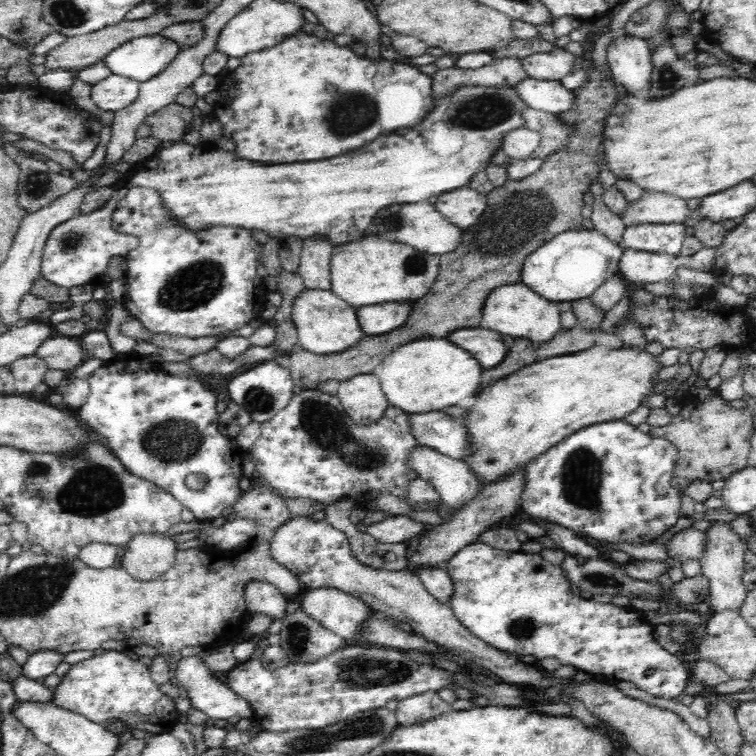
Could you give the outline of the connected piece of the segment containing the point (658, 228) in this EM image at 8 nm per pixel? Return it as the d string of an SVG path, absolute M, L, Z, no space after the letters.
M639 224L624 229L621 246L624 249L666 253L679 256L686 225L682 224Z

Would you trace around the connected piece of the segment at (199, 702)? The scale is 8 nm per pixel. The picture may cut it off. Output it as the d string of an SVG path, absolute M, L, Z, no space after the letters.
M182 657L177 664L175 676L179 684L187 690L186 696L191 701L191 706L201 710L210 720L226 720L235 716L240 719L255 718L252 704L238 696L226 684L218 681L202 658Z

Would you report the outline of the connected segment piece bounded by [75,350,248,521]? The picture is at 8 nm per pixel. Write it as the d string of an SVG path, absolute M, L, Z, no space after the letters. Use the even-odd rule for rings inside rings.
M134 350L116 354L111 361L104 362L104 365L90 374L87 381L90 385L89 397L86 404L75 410L75 413L86 426L102 436L106 445L124 462L131 474L165 489L183 508L192 511L198 521L222 517L222 511L239 500L248 484L242 469L246 451L235 443L234 438L221 433L216 394L206 390L204 382L198 382L198 378L187 375L166 373L160 363L148 360L146 355L140 355ZM190 474L206 475L206 487L198 491L190 490L185 482Z

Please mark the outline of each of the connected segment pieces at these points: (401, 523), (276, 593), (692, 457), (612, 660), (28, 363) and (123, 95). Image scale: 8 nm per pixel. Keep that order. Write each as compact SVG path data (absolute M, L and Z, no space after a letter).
M396 516L386 518L382 522L376 522L367 528L367 534L378 540L381 544L404 543L414 537L424 534L429 526L422 522L416 522L408 516Z
M252 581L245 588L247 611L266 614L274 620L285 618L290 596L282 594L273 584Z
M715 394L688 406L682 406L678 416L672 416L668 426L650 426L650 436L672 441L677 448L677 463L673 468L672 486L684 493L694 480L712 483L728 477L748 466L750 438L753 430L753 412L750 406L734 408L726 405L720 394Z
M477 541L476 543L468 544L464 546L456 556L452 556L450 560L444 564L444 568L448 571L449 579L453 584L453 595L451 596L449 605L453 609L454 615L458 618L458 621L465 627L472 635L477 636L482 639L484 643L490 644L491 647L498 649L499 651L506 651L507 653L520 654L532 654L536 662L540 661L540 658L546 658L546 656L554 656L558 658L562 665L572 664L576 666L578 670L584 670L595 676L603 676L604 678L612 678L618 681L626 680L626 682L633 682L634 686L648 692L648 694L654 694L660 698L678 698L682 694L685 686L688 684L688 670L686 670L686 664L680 661L678 656L671 654L661 647L654 639L653 630L654 626L652 624L646 624L642 622L643 612L628 612L632 610L632 606L628 608L620 608L620 606L614 606L613 603L598 604L594 602L594 599L582 598L580 600L580 595L575 596L570 591L571 582L568 577L564 575L562 567L560 565L554 565L550 561L544 560L542 556L538 554L528 554L523 551L504 551L498 548L493 548L492 545L486 545L482 542Z
M30 355L14 360L10 365L15 378L16 394L32 393L40 384L48 370L46 363L38 355Z
M111 75L92 86L91 98L98 108L115 113L138 98L139 86L140 83L135 80Z

